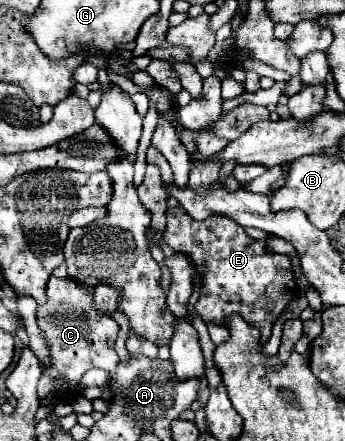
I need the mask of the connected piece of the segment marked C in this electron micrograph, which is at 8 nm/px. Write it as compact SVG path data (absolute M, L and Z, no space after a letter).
M52 276L48 280L46 294L48 302L38 308L38 326L46 334L46 342L52 354L52 368L56 368L64 376L64 384L70 386L70 392L76 392L86 370L112 370L120 362L114 350L118 324L110 316L98 314L92 294L72 278Z

